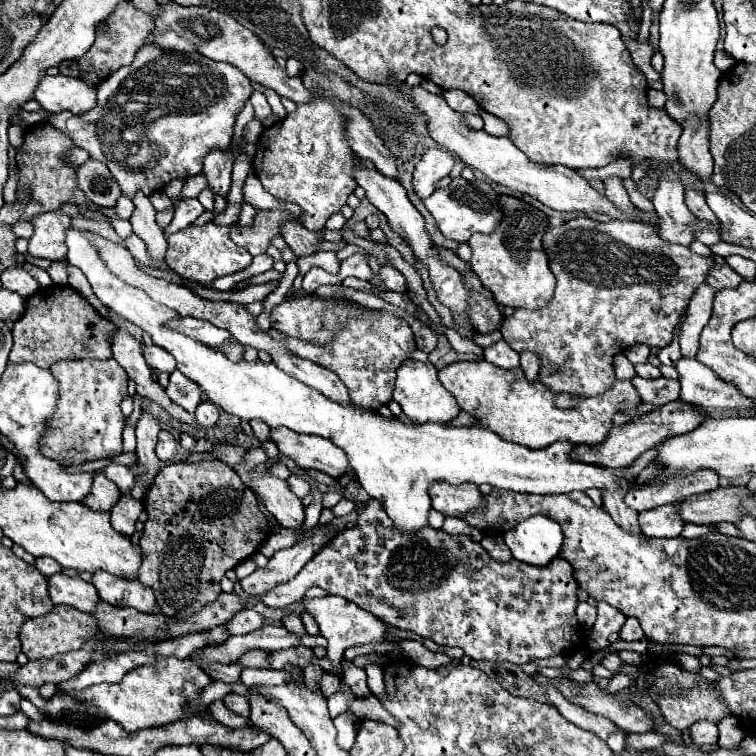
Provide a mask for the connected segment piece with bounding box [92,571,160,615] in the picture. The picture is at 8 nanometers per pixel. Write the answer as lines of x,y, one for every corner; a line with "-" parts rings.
96,571
92,585
98,589
102,601
116,607
132,607
140,613
158,615
160,607
152,589
142,585
138,577
116,577
106,571

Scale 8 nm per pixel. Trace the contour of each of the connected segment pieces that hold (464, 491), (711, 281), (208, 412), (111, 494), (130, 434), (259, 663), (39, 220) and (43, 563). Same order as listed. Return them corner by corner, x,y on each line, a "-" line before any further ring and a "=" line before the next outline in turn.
436,481
428,489
428,495
432,499
432,509
444,513
446,517
456,517
458,513
462,515
482,503
482,493
474,483
448,485
446,481
=
726,263
724,265
714,265
706,277
706,283
714,289
724,289
724,287
738,287
742,281
742,277
738,273
734,273
=
212,401
200,403
198,409
196,409
196,421
202,427
212,427
218,421
218,409
216,409
216,405
=
98,473
94,477
92,483
92,491
88,493
88,497
82,499
84,505
88,505
90,509
98,509
98,511
110,511
116,501
120,499
120,489
116,487
114,481
110,481
104,473
=
126,423
124,427
124,453
134,455
134,447
136,447
136,437
134,437
134,427
130,427
=
248,651
240,661
238,661
242,667
254,667
254,669
268,669
268,663
266,663
266,657
262,651
=
50,211
30,219
34,225
34,235
28,239
28,255
60,261
66,257
64,233
70,227
70,217
60,211
=
42,557
42,559
36,559
36,569
42,573
42,575
54,575
54,573
60,573
62,571
62,567
56,563
56,561
52,561
50,557

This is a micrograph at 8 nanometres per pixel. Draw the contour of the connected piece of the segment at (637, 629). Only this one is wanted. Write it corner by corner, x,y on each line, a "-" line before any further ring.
634,617
626,619
626,623
620,629
620,639
622,641
640,641
640,639
644,639
644,633
642,633
642,627
640,627
638,619
634,619

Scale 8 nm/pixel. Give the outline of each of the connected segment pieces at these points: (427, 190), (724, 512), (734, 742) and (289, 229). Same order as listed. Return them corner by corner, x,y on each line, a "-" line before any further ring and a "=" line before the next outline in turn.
436,147
436,149
428,149
420,163
414,169
414,189
418,193
420,199
426,199
428,195
434,193
434,185
450,175
454,165
454,155
=
718,487
708,493
686,497
678,505
678,513
684,523
694,525
714,525
720,521
736,523
742,519
740,497
748,493
746,487
=
726,715
724,719
718,721
718,729
720,729
720,747
722,749
736,749
740,745
740,741
744,739
744,731
740,729
740,721
736,721
736,717
=
288,219
282,223
280,227
280,235
284,237
284,241
288,243
288,247
294,251
294,255
298,257
306,257
312,255
316,251
318,241
318,233
308,231
306,227
300,225
298,219

